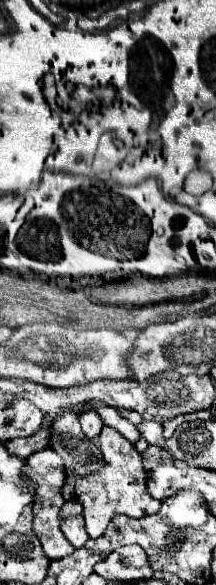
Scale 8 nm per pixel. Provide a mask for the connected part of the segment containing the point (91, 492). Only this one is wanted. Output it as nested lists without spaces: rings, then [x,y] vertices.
[[[104,427],[100,433],[100,451],[106,459],[102,471],[98,471],[96,475],[88,475],[76,483],[76,499],[82,503],[90,539],[100,537],[114,515],[144,517],[160,509],[160,501],[152,499],[148,491],[144,491],[144,469],[140,463],[140,453],[126,437],[122,437],[112,427]]]

